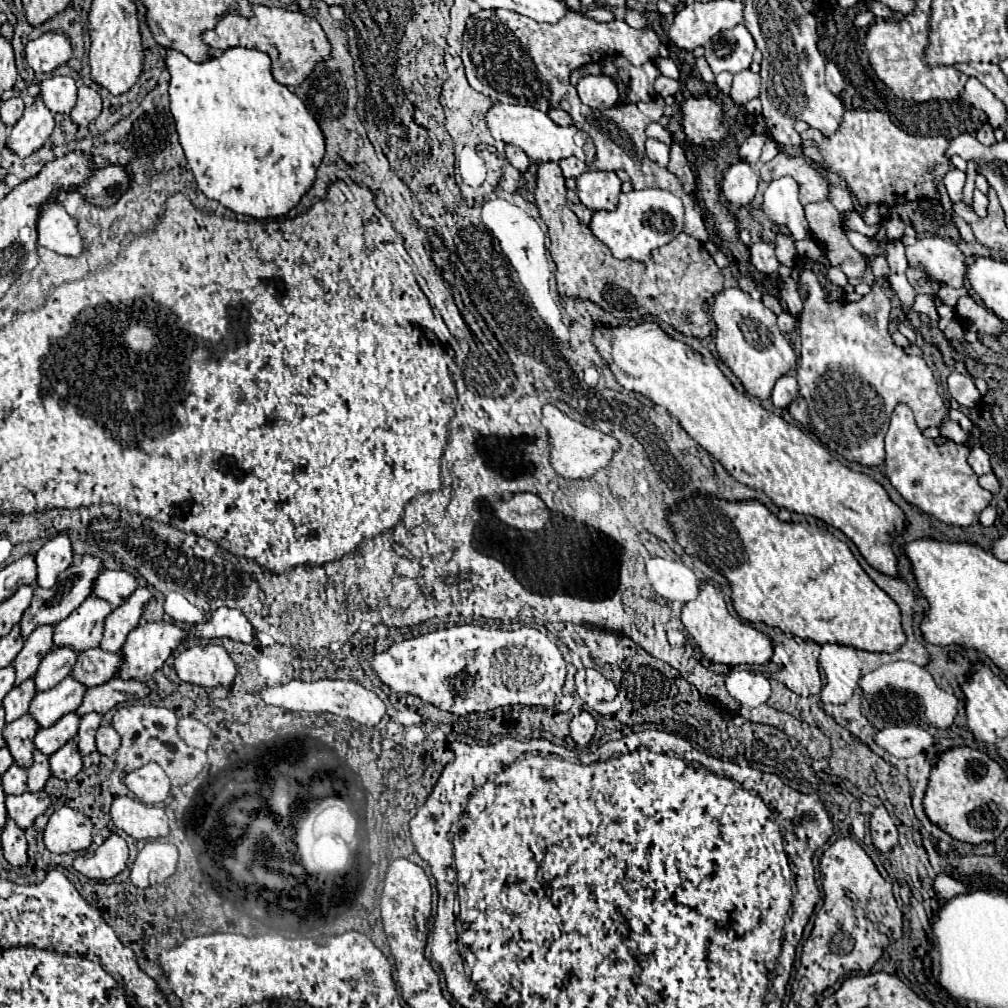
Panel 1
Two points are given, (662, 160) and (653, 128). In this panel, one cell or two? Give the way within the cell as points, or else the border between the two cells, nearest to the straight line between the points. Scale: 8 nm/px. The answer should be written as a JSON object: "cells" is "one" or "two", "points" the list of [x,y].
{"cells":"two","points":[[648,138],[657,139],[658,141],[664,142],[664,145],[667,145],[669,148],[671,148]]}

